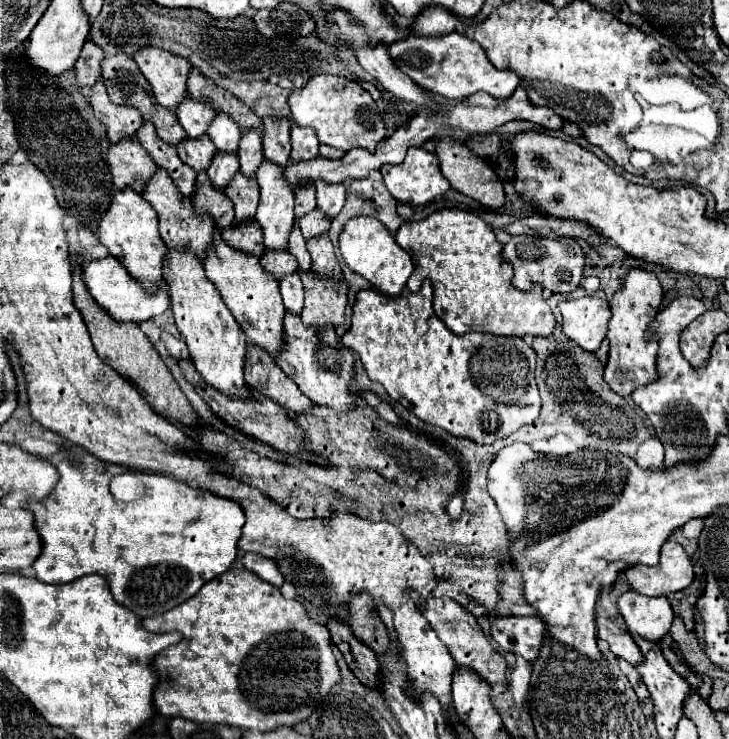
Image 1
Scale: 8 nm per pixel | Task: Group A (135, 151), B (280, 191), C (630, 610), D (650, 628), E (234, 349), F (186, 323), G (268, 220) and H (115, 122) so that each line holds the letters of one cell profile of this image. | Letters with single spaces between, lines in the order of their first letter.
A
B G
C D
E F
H

